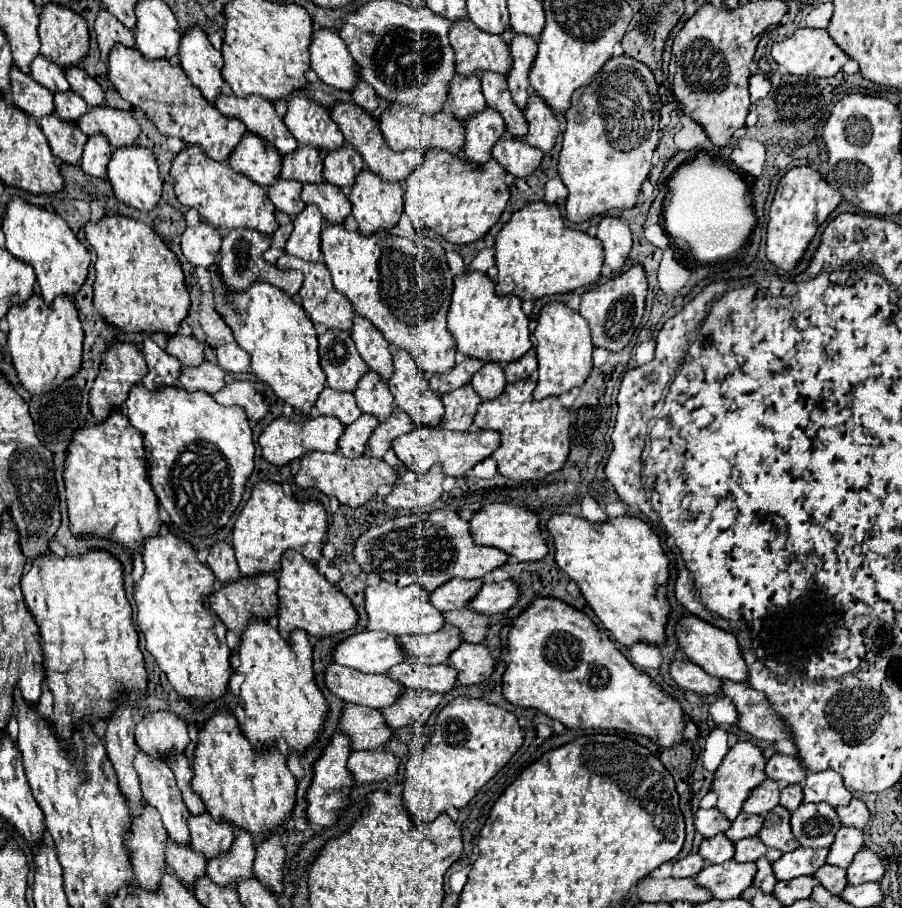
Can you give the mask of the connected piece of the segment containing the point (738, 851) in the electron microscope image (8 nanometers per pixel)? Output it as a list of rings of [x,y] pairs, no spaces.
[[[755,836],[753,838],[745,838],[741,842],[735,842],[735,856],[733,856],[733,860],[737,860],[737,862],[755,862],[761,856],[767,856],[769,862],[775,862],[781,856],[781,852],[779,850],[771,850],[769,846],[765,846]]]

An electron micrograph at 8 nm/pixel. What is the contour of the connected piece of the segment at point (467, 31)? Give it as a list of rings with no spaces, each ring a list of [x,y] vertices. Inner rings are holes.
[[[469,18],[451,22],[449,42],[455,50],[455,70],[463,76],[479,74],[481,70],[507,74],[511,66],[509,46],[501,36],[481,32]]]

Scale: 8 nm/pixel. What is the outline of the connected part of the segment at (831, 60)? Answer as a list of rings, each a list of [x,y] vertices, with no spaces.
[[[819,28],[795,30],[789,38],[773,44],[771,56],[789,74],[805,74],[805,76],[815,76],[815,78],[835,76],[841,70],[841,66],[849,60],[849,56],[831,40],[827,30],[819,30]]]

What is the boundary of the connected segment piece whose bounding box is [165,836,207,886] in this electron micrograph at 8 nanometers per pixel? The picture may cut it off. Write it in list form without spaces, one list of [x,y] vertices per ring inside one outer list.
[[[165,840],[165,862],[167,866],[181,878],[183,884],[193,886],[197,876],[205,874],[205,856],[189,848],[189,844],[173,844],[173,840]]]

